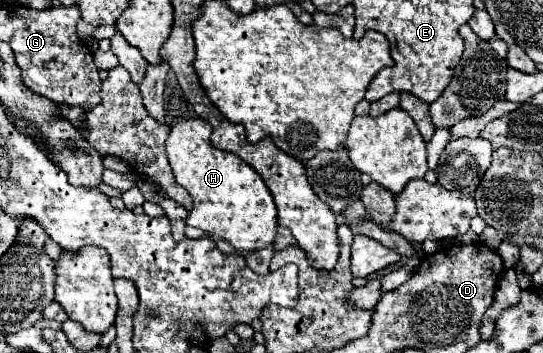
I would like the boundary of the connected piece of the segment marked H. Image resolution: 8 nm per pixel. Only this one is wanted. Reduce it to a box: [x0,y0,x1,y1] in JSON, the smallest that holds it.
[167,118,279,252]

